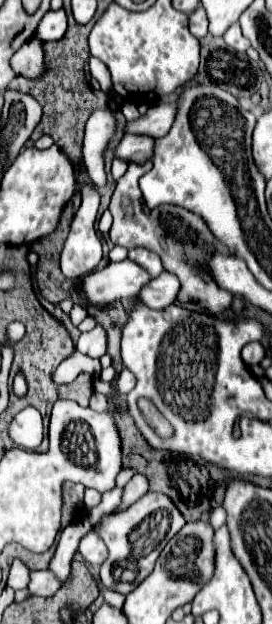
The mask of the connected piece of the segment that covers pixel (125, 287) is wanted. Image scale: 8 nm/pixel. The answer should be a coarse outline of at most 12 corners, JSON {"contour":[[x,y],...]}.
{"contour":[[124,259],[82,277],[90,305],[132,299],[146,271]]}

